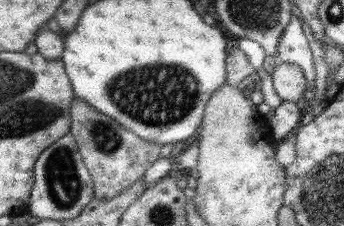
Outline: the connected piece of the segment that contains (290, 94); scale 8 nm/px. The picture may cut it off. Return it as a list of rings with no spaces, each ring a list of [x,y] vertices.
[[[280,62],[271,77],[275,92],[284,101],[296,103],[307,89],[305,73],[298,64]]]

